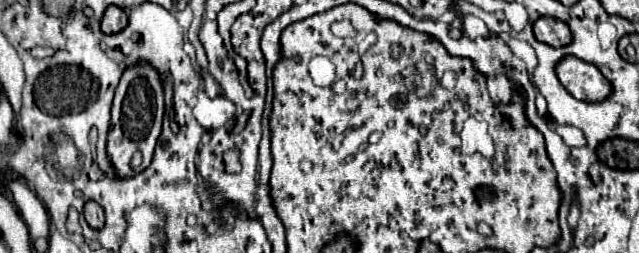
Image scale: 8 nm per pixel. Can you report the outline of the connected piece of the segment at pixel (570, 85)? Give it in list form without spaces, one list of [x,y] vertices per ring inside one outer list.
[[[566,55],[556,63],[556,77],[572,97],[582,101],[604,101],[612,91],[598,67],[574,55]]]

